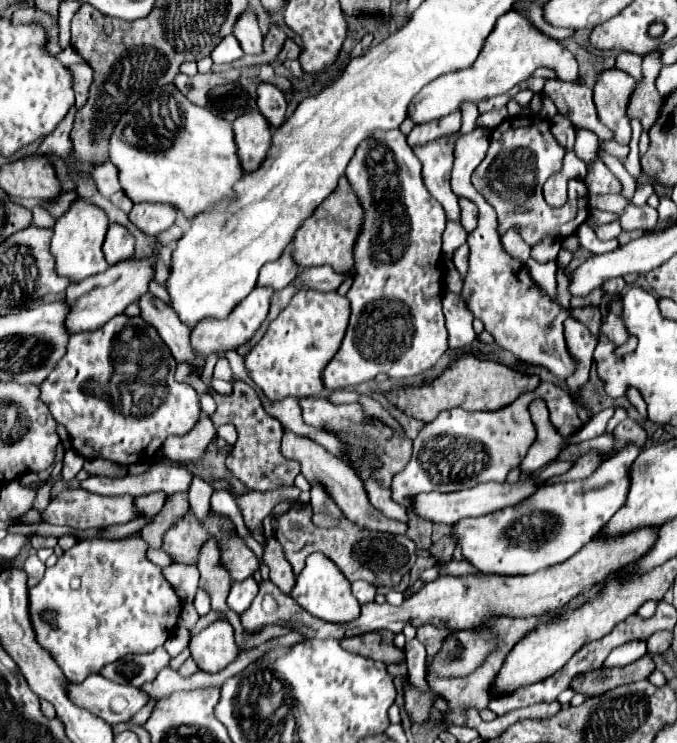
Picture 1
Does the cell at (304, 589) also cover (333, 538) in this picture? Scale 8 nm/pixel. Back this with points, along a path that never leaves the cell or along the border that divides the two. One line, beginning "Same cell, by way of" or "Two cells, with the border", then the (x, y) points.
Two cells, with the border (296, 575), (303, 571), (307, 558), (311, 554), (320, 552), (328, 556), (329, 560), (332, 560), (335, 566), (345, 575), (345, 578), (352, 583)

